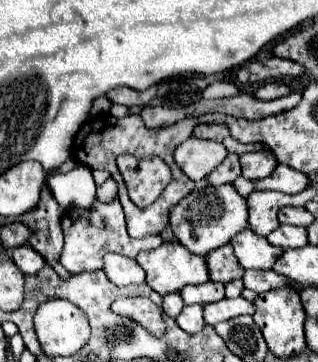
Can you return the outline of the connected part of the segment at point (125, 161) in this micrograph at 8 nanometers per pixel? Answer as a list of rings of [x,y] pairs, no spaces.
[[[131,154],[119,155],[117,167],[126,181],[128,195],[138,207],[148,207],[160,197],[170,183],[170,167],[157,156],[137,159]]]

